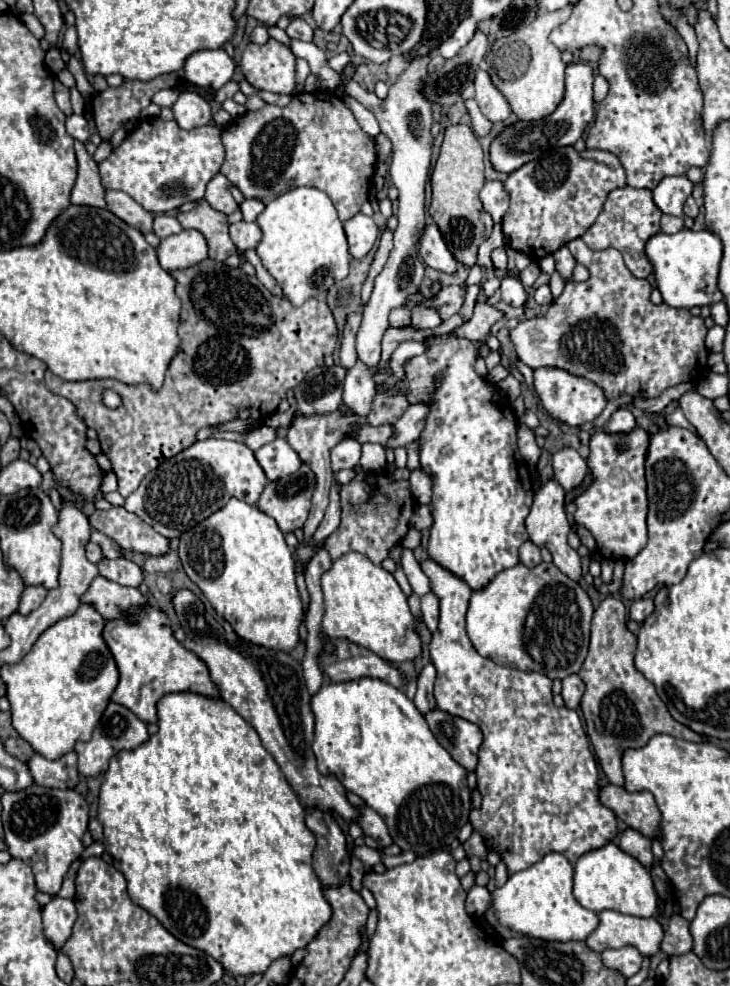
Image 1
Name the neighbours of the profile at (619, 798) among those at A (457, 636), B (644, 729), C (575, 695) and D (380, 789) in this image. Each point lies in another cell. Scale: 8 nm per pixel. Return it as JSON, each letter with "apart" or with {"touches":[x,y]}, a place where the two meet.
{"A":{"touches":[606,806]},"B":{"touches":[615,784]},"C":"apart","D":"apart"}

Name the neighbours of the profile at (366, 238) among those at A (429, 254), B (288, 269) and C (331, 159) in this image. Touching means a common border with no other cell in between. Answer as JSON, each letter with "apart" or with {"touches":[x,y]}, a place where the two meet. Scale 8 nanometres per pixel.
{"A":"apart","B":{"touches":[346,240]},"C":{"touches":[351,216]}}

